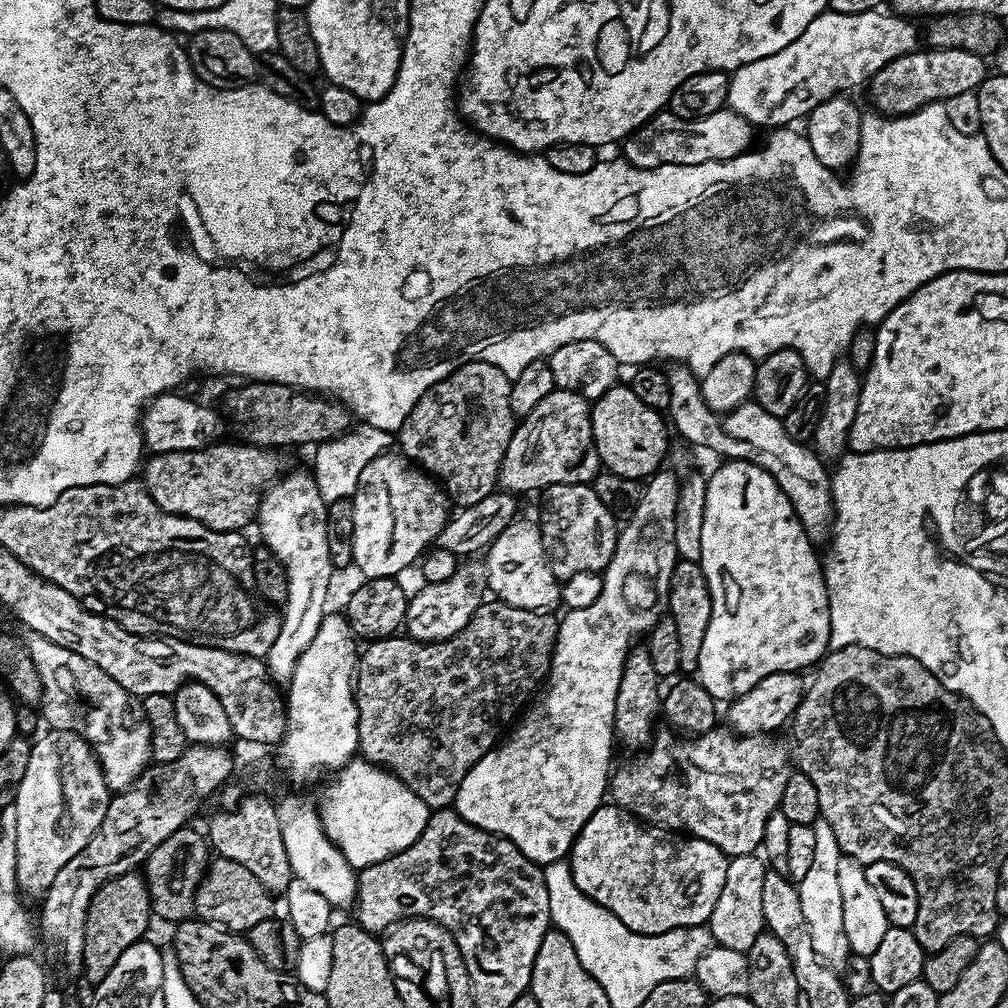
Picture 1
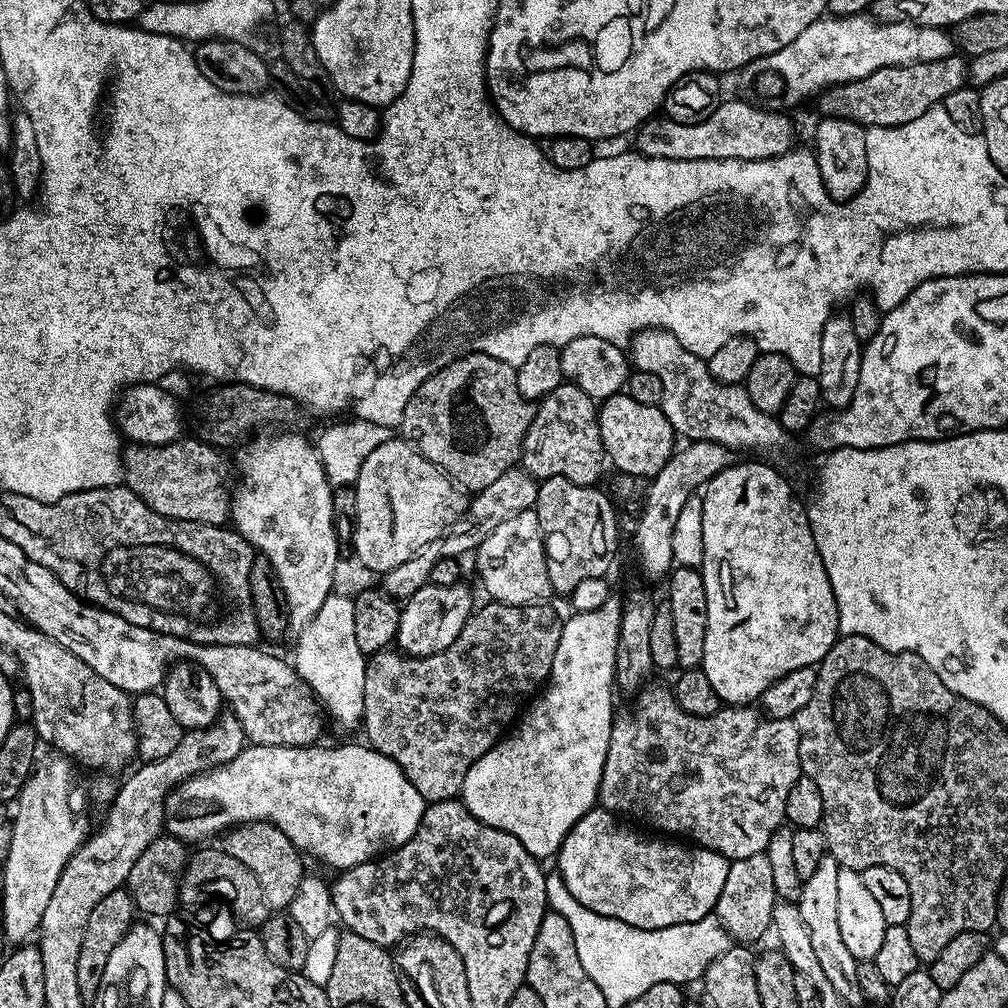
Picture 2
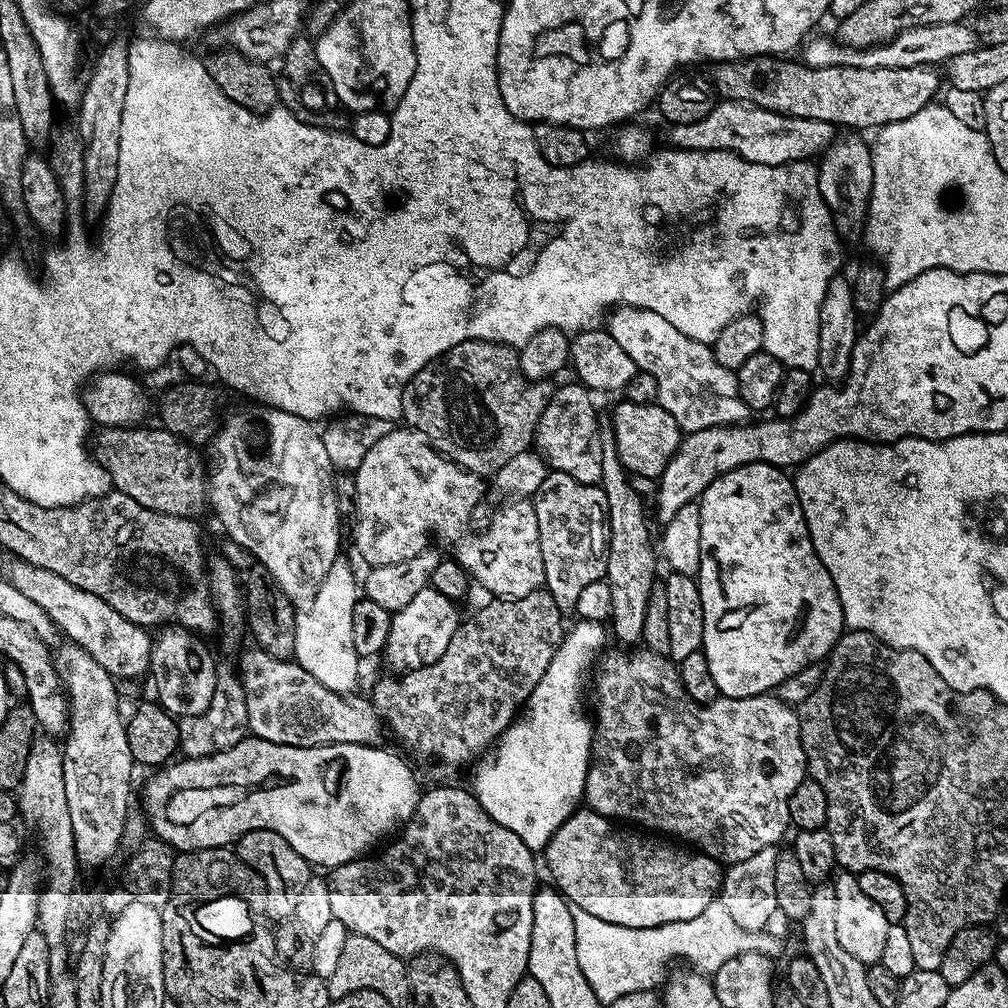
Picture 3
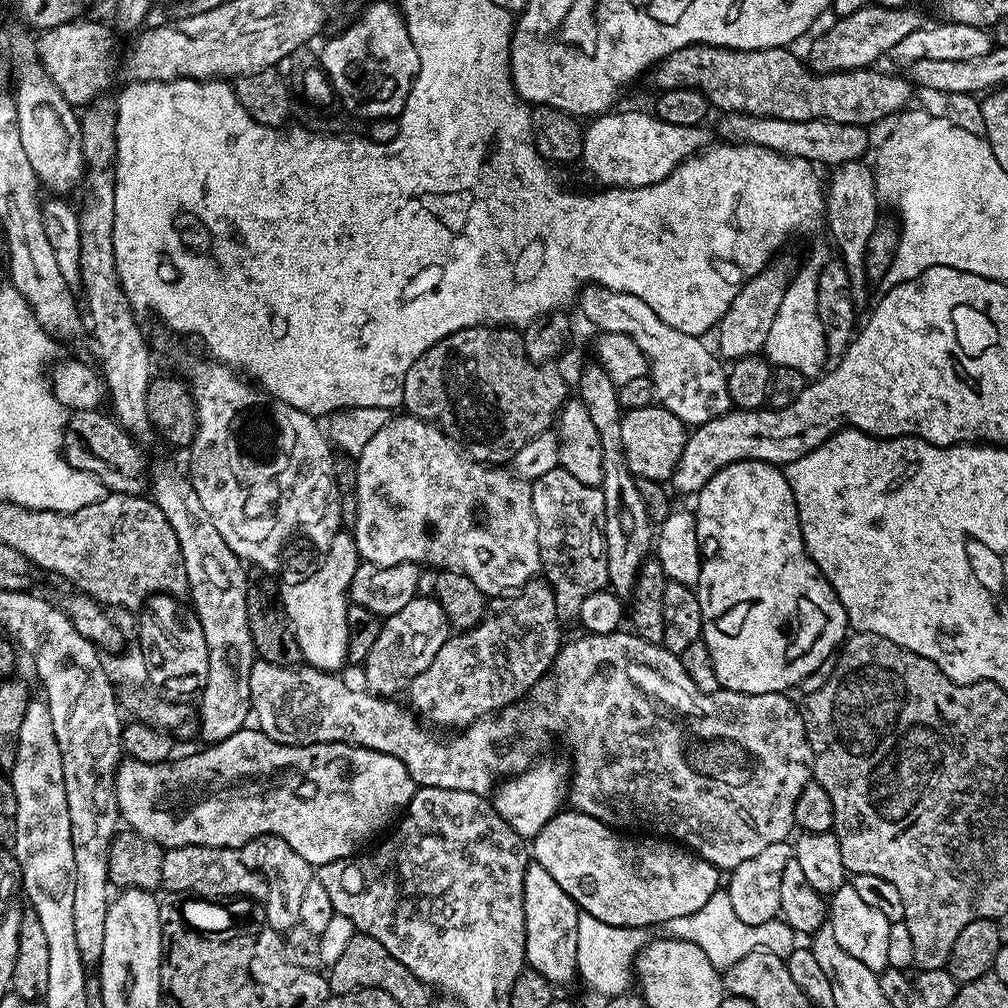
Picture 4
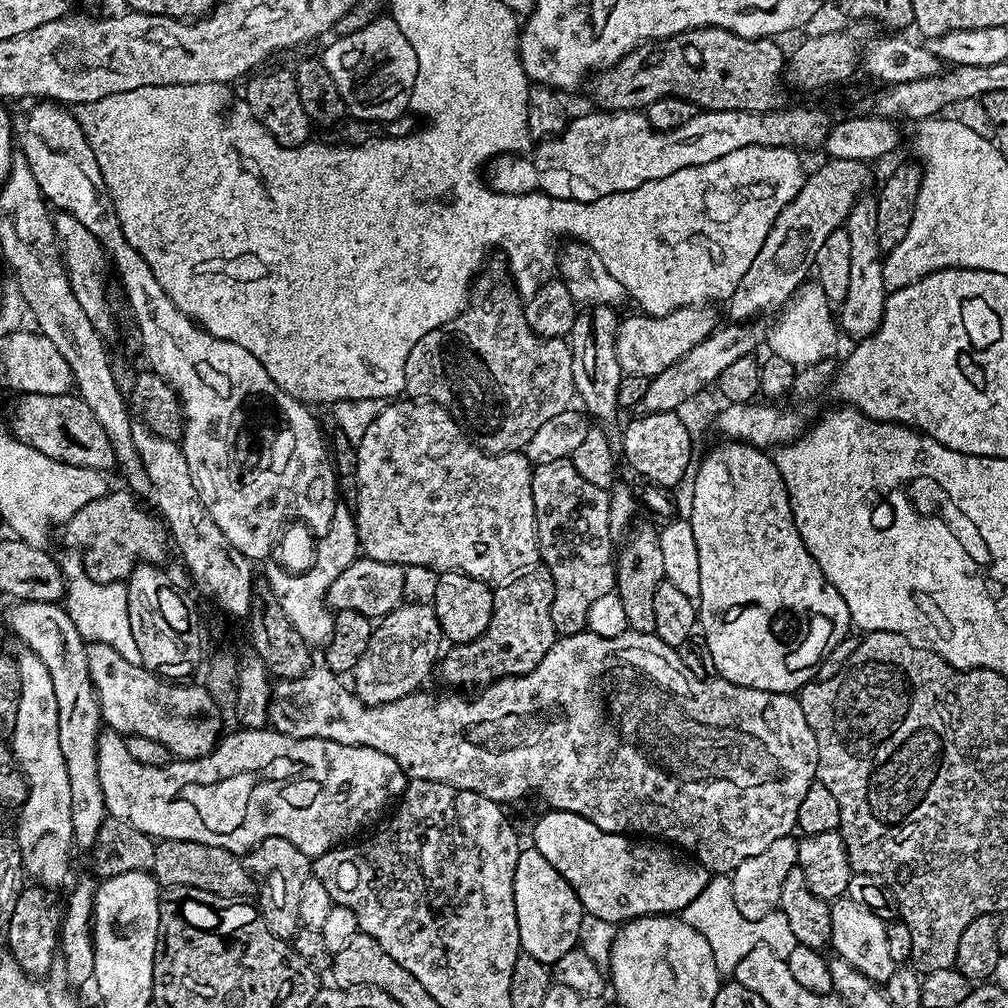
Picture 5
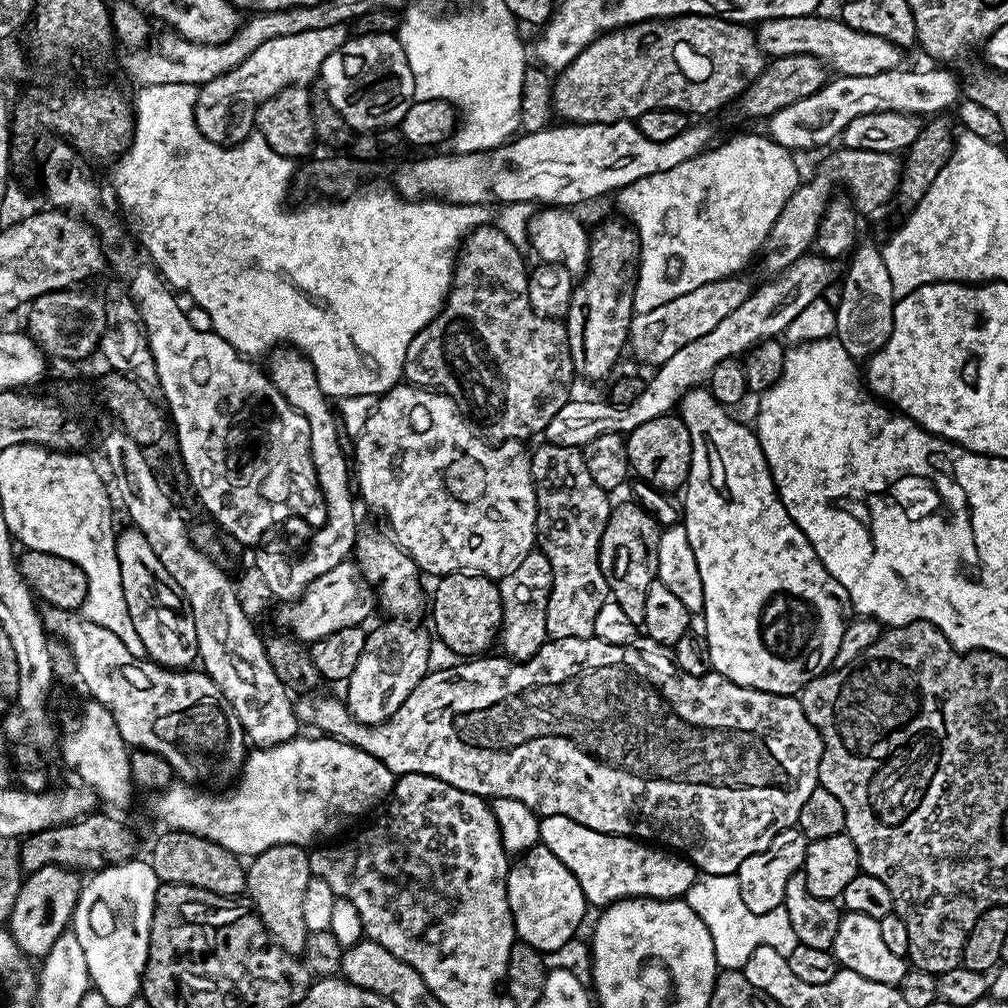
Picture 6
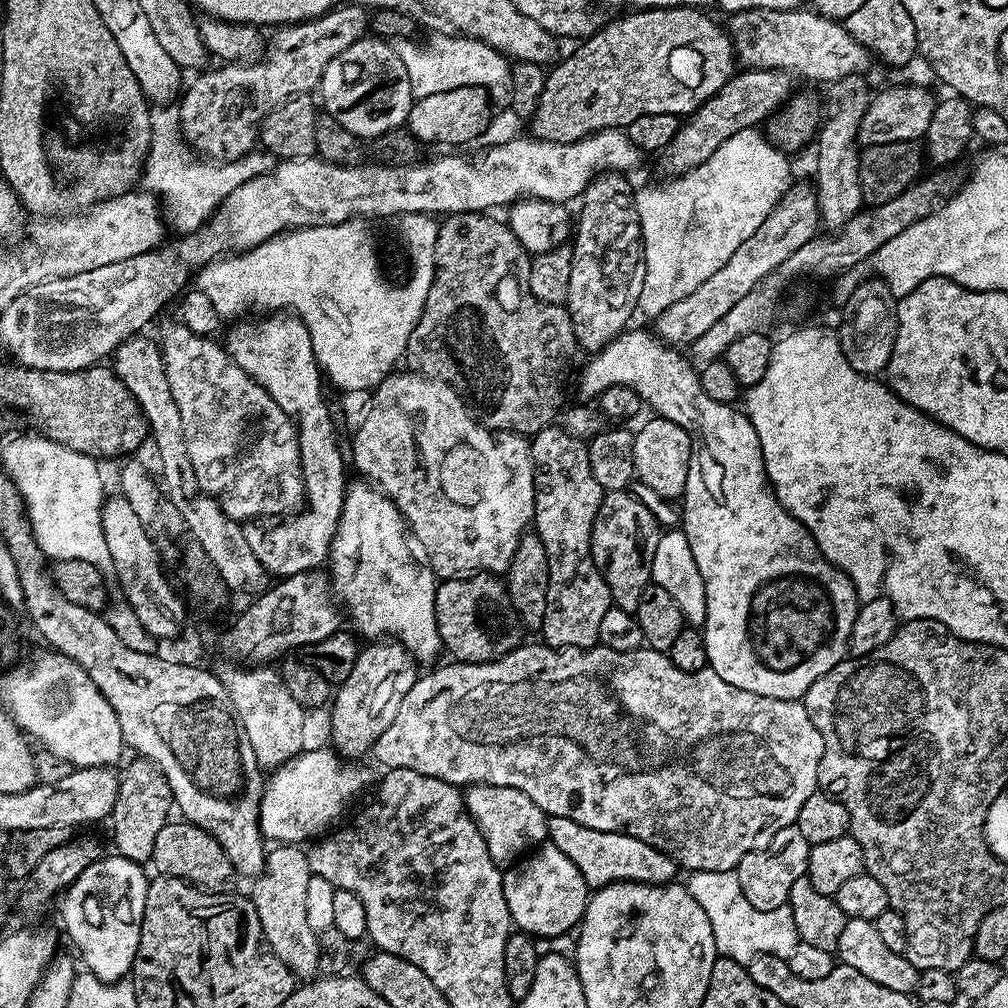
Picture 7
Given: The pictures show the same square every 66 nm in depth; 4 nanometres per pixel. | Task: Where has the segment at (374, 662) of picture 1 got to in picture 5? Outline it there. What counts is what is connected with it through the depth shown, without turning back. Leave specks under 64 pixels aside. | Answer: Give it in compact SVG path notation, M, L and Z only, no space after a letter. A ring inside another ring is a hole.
M543 566L533 567L531 570L521 572L518 576L513 576L511 580L499 585L493 591L494 610L490 618L490 626L478 637L465 644L457 644L449 647L443 653L438 664L438 676L448 684L453 684L453 689L460 690L460 687L472 688L475 684L487 686L494 680L503 680L506 676L525 676L546 658L550 646L555 644L558 633L554 626L552 617L552 603L554 602L554 578L550 570Z

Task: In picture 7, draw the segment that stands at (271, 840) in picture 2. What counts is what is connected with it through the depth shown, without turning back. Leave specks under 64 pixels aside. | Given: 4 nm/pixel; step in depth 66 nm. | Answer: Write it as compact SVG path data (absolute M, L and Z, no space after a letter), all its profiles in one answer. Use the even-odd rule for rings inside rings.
M277 843L276 848L267 853L264 858L264 869L260 875L251 881L250 899L254 910L258 910L258 922L262 922L262 934L270 946L270 950L301 981L307 982L320 972L320 937L306 919L306 885L310 882L312 871L308 861L307 851L300 844Z

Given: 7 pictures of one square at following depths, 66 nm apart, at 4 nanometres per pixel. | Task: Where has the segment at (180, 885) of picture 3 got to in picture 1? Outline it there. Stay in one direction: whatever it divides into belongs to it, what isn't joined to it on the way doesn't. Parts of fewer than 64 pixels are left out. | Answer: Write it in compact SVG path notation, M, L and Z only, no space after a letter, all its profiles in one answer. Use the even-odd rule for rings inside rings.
M216 856L204 872L202 882L196 891L195 915L202 920L208 920L212 924L219 924L222 928L237 934L246 934L258 922L266 922L273 919L272 912L273 893L269 892L246 866L238 866L230 858Z

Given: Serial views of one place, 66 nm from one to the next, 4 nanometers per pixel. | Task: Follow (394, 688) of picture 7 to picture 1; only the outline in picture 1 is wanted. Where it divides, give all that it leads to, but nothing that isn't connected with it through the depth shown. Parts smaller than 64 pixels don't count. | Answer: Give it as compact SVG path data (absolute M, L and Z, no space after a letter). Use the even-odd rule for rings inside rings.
M468 558L457 563L454 574L446 582L425 583L424 589L408 601L408 613L404 619L406 632L413 640L448 640L470 622L470 618L485 603L488 592L488 570L480 558Z

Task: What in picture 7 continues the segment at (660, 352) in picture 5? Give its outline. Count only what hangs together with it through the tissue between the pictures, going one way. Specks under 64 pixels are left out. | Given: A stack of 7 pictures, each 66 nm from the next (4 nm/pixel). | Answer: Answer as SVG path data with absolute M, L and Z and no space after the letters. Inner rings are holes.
M793 183L774 206L774 210L770 210L766 222L762 222L762 226L758 226L758 230L754 230L754 234L750 234L750 238L746 238L746 242L742 242L742 246L738 246L734 254L730 254L730 262L726 262L726 266L722 266L718 274L710 274L710 278L706 278L706 282L702 282L698 290L686 294L686 298L674 302L674 306L655 317L656 335L665 344L690 346L695 340L702 338L702 334L706 334L706 330L710 330L710 326L714 326L718 318L723 318L739 300L746 298L746 294L750 294L750 290L754 290L757 284L779 270L786 258L794 254L794 250L810 242L817 235L816 228L820 227L815 187L808 185L807 188L804 184Z

